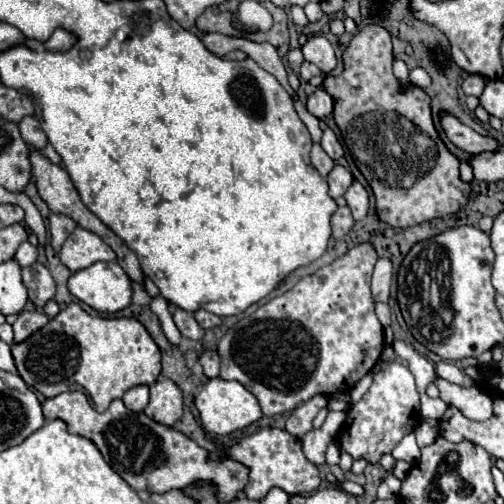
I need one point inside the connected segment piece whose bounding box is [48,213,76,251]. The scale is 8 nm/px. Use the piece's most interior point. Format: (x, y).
(61, 226)

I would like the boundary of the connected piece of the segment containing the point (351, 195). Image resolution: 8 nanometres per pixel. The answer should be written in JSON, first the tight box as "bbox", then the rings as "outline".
{"bbox":[344,181,368,221],"outline":[[[354,181],[350,185],[350,189],[346,191],[344,199],[346,199],[346,203],[348,203],[350,211],[352,211],[352,217],[356,221],[366,217],[366,213],[368,213],[368,193],[366,193],[366,189],[358,181]]]}

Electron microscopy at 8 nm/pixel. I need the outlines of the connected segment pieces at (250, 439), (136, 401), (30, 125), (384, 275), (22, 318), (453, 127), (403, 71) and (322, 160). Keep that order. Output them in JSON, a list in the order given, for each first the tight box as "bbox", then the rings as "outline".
[{"bbox":[222,427,320,501],"outline":[[[266,427],[254,435],[248,435],[230,447],[224,447],[222,455],[232,461],[240,461],[250,469],[248,485],[244,487],[248,499],[260,501],[272,487],[280,487],[288,495],[308,495],[316,491],[320,485],[318,467],[304,457],[300,439],[278,427]]]},{"bbox":[122,385,148,411],"outline":[[[138,385],[138,387],[132,387],[130,391],[126,391],[126,395],[122,397],[124,405],[130,409],[130,411],[142,411],[146,405],[148,405],[148,387],[146,385]]]},{"bbox":[18,117,48,151],"outline":[[[24,117],[18,123],[18,127],[20,127],[22,139],[26,141],[28,147],[32,147],[36,151],[42,151],[46,147],[48,139],[46,139],[46,135],[44,135],[44,131],[42,131],[42,127],[40,127],[40,123],[38,123],[36,117]]]},{"bbox":[372,257,392,301],"outline":[[[380,257],[374,265],[374,275],[372,275],[372,297],[374,297],[374,301],[388,301],[390,281],[392,281],[392,263],[390,263],[390,259]]]},{"bbox":[14,311,48,343],"outline":[[[22,311],[16,319],[14,327],[14,343],[24,341],[26,337],[30,337],[34,331],[38,331],[40,327],[44,327],[48,323],[48,315],[42,311]]]},{"bbox":[442,115,500,155],"outline":[[[442,115],[442,127],[444,127],[448,139],[470,155],[484,153],[484,151],[498,151],[498,147],[500,147],[500,143],[494,137],[484,137],[484,135],[476,133],[474,129],[466,127],[452,115]]]},{"bbox":[394,59,410,87],"outline":[[[394,59],[394,75],[400,79],[402,87],[410,85],[410,81],[408,81],[408,67],[406,67],[406,63],[402,59]]]},{"bbox":[310,143,334,177],"outline":[[[316,143],[316,145],[312,145],[312,155],[310,155],[310,159],[312,159],[312,165],[318,169],[318,173],[322,175],[322,177],[326,177],[330,171],[332,171],[332,167],[334,167],[334,161],[324,153],[324,149]]]}]

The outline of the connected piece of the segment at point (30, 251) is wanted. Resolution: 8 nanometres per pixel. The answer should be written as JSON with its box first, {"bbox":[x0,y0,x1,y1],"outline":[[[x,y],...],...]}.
{"bbox":[16,241,38,267],"outline":[[[24,241],[24,243],[20,245],[20,249],[16,251],[16,261],[18,261],[22,267],[34,263],[36,257],[38,257],[38,251],[36,251],[36,247],[32,247],[28,241]]]}

